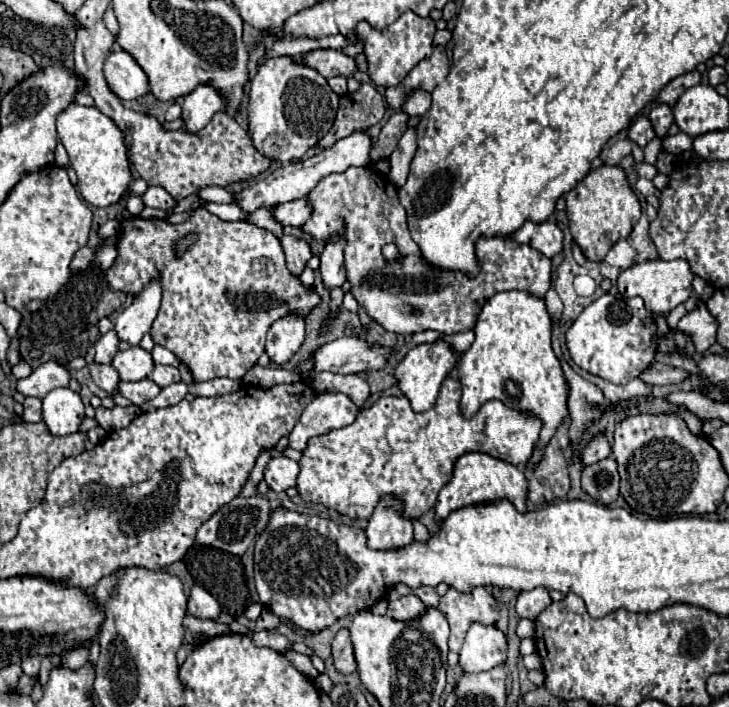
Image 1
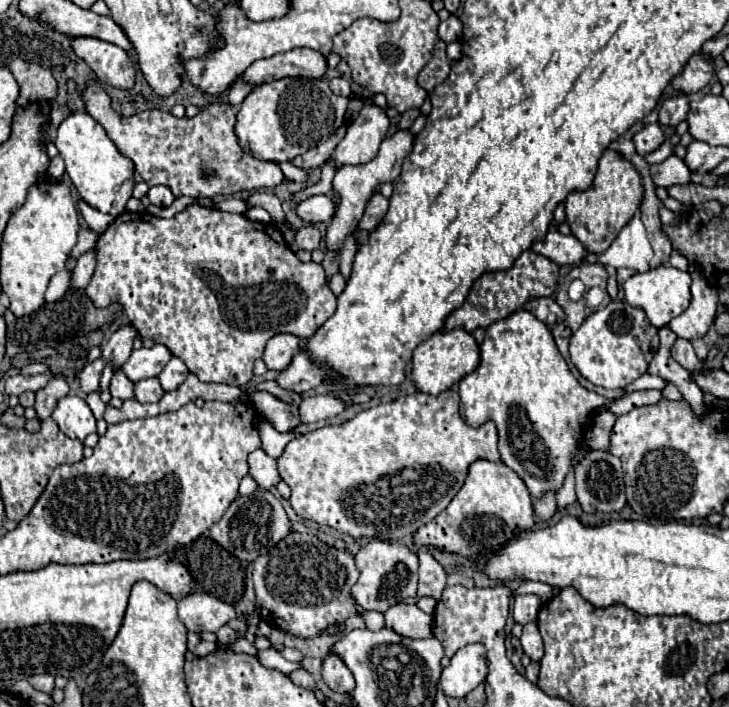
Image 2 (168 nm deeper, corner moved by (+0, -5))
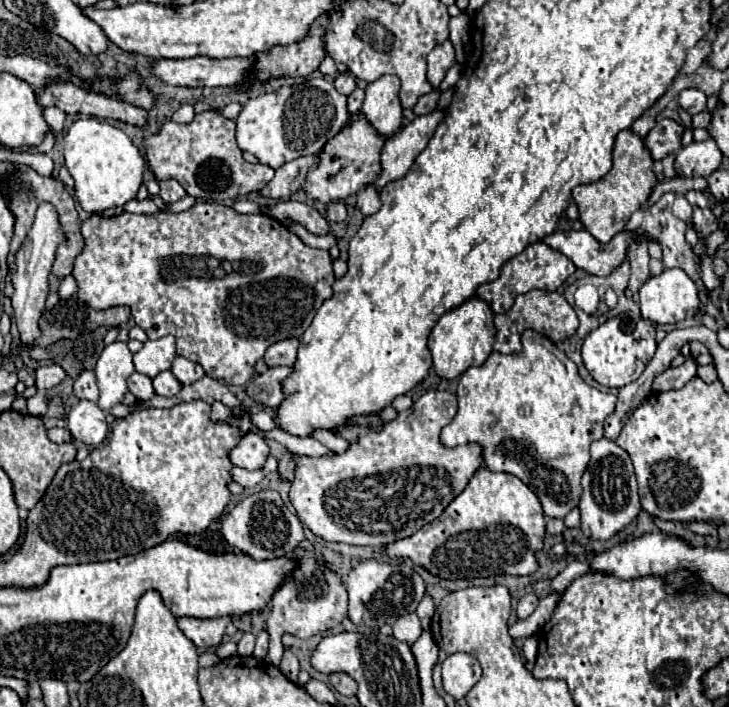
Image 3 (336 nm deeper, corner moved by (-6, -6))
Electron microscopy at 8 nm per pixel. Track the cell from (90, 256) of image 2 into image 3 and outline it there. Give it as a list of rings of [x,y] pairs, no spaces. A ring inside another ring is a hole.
[[[67,276],[67,278],[61,280],[61,284],[59,284],[59,288],[57,288],[57,294],[59,294],[59,298],[65,300],[65,298],[69,298],[75,290],[77,290],[75,278],[73,278],[73,276]]]

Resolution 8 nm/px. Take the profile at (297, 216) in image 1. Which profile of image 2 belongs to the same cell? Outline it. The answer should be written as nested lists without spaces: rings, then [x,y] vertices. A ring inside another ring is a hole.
[[[315,195],[309,197],[307,201],[303,201],[297,209],[295,209],[297,217],[305,223],[305,225],[313,225],[313,223],[329,223],[333,219],[335,213],[335,205],[331,201],[329,195]]]

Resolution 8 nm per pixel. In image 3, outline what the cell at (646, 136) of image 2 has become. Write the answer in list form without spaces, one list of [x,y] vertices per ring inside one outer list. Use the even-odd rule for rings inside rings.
[[[663,118],[647,134],[645,144],[653,160],[663,160],[665,156],[675,154],[681,148],[681,136],[683,136],[683,126],[671,118]]]

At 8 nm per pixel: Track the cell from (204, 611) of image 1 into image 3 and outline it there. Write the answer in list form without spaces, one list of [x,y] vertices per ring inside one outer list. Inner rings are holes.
[[[229,616],[199,620],[199,618],[179,618],[177,624],[181,632],[197,646],[197,648],[213,648],[221,644],[225,636],[225,628],[231,622]]]

